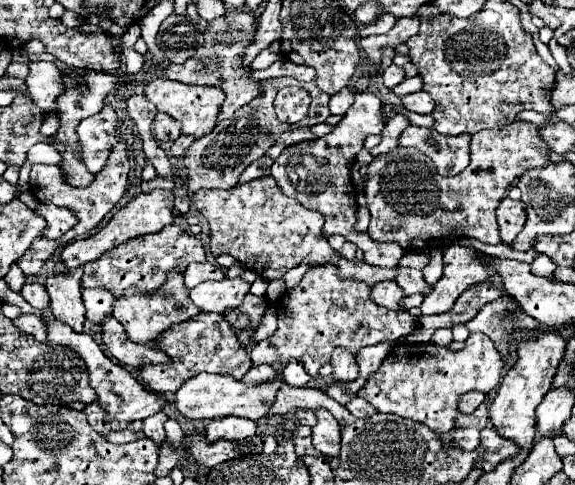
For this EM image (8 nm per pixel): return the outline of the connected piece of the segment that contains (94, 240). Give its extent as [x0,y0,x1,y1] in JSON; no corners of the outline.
[61,190,175,268]

